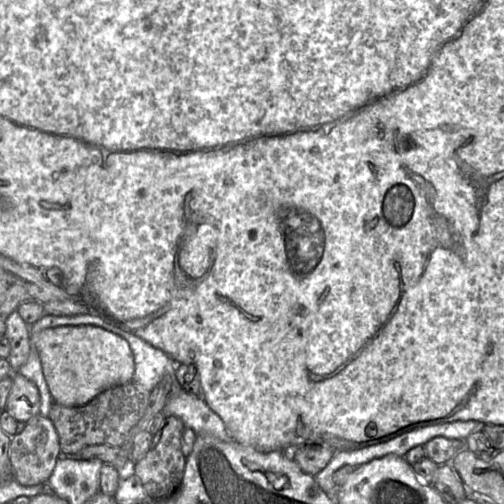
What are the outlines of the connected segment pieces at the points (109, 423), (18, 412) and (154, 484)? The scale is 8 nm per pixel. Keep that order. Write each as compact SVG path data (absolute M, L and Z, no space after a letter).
M130 381L103 391L83 406L66 407L53 401L48 418L59 435L61 453L71 455L86 446L98 444L121 447L131 429L144 415L150 393L141 385Z
M12 372L12 387L5 409L16 419L26 423L40 414L41 398L37 386L19 372Z
M167 416L153 440L147 454L134 464L134 474L139 478L150 501L158 501L171 496L180 486L186 457L181 450L181 437L185 426L176 416Z

